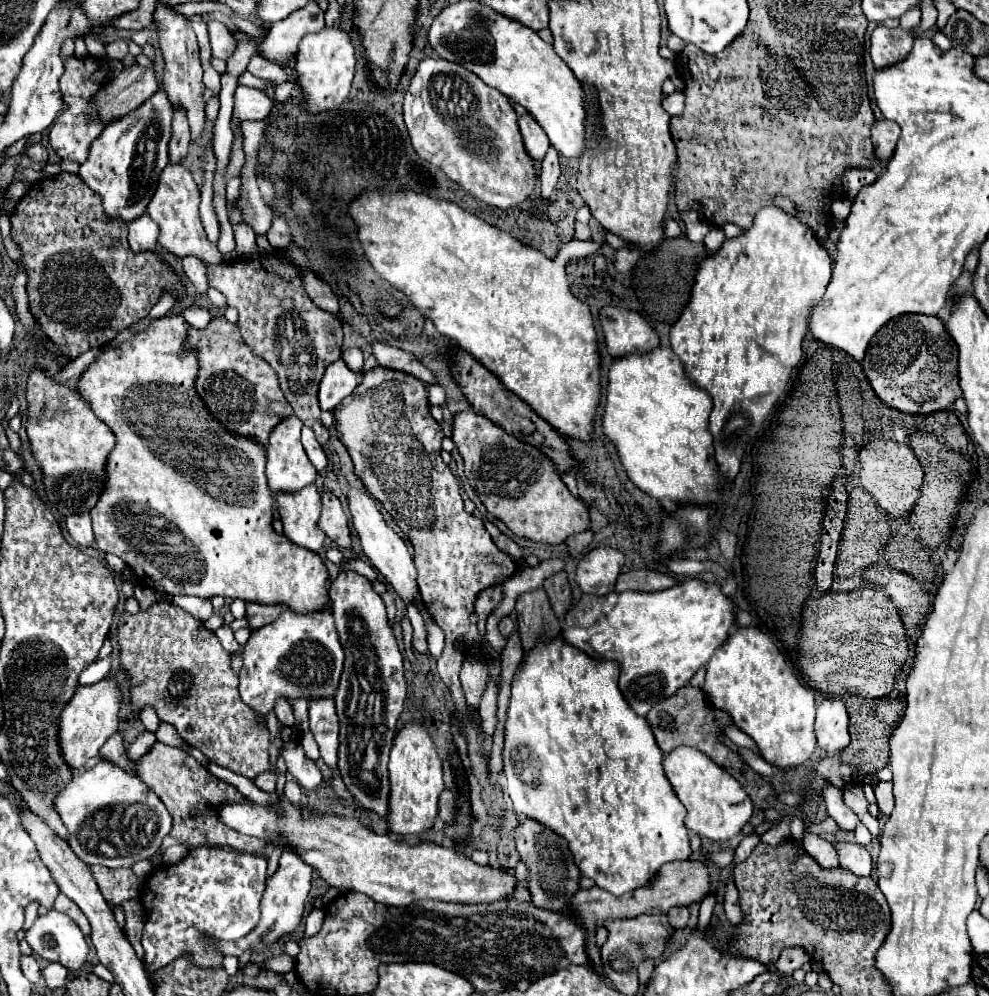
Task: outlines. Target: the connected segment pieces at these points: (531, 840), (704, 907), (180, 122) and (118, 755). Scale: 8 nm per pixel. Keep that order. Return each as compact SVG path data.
M524 819L516 827L516 847L522 861L528 865L528 889L532 895L532 903L542 909L566 911L570 897L580 889L580 869L574 863L574 857L568 849L568 841L544 827L534 819Z
M708 895L700 905L700 917L698 917L698 927L700 929L708 927L710 917L712 917L712 909L714 909L714 895Z
M174 107L174 119L172 119L172 137L170 137L170 163L180 163L182 157L186 157L190 143L190 129L188 129L188 117L184 113L184 107Z
M122 731L114 733L106 743L104 747L100 749L100 757L106 757L108 761L116 761L120 765L124 765L124 769L134 769L134 763L130 763L126 759L126 749L124 749L124 739L122 739Z

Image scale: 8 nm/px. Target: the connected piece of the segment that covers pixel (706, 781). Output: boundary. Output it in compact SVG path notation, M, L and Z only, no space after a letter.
M680 747L668 753L662 763L678 799L688 809L686 827L692 833L708 837L712 841L728 841L742 831L742 827L752 817L754 805L742 785L726 769L720 769L710 757L704 757L704 753L700 753L698 749L688 747Z

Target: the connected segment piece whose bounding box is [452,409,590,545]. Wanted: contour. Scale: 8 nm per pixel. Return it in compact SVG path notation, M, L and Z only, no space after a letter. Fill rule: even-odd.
M462 411L454 417L454 431L452 431L452 439L464 459L464 473L468 483L472 485L472 489L476 491L478 499L484 503L484 507L488 509L490 515L498 517L500 521L506 523L506 527L518 535L518 537L526 537L538 543L546 543L546 545L560 545L564 543L570 535L582 533L590 529L590 513L588 513L588 503L580 497L574 497L568 487L562 483L558 471L556 471L556 463L542 453L540 449L536 449L530 443L518 441L516 437L504 433L504 429L500 429L498 425L494 425L490 419L486 419L484 415L470 411Z

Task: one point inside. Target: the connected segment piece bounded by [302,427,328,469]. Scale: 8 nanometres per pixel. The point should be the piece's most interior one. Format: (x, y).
(315, 453)

